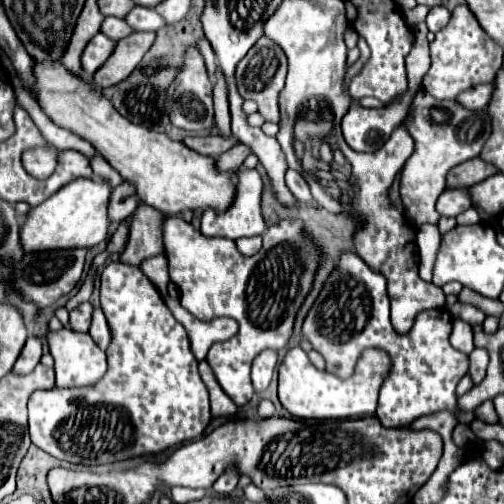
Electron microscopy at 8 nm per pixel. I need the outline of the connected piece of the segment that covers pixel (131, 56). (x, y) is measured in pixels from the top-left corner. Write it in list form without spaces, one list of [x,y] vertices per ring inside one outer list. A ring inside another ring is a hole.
[[[132,32],[130,36],[116,42],[116,50],[112,58],[94,74],[94,82],[100,88],[114,86],[130,76],[130,72],[140,64],[142,56],[152,46],[156,34],[154,32]]]

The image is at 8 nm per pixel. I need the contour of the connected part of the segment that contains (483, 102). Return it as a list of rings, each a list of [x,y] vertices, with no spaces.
[[[480,84],[480,86],[472,86],[472,90],[464,90],[464,94],[460,94],[460,98],[456,98],[462,106],[468,106],[468,110],[484,110],[490,102],[492,96],[492,84]]]

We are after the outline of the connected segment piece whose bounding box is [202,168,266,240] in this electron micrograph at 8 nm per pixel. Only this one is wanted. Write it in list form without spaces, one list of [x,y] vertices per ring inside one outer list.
[[[240,168],[236,172],[236,186],[236,202],[232,202],[232,206],[224,210],[224,214],[216,214],[216,210],[204,210],[202,234],[224,236],[232,240],[264,234],[266,224],[260,212],[260,174],[256,170]]]

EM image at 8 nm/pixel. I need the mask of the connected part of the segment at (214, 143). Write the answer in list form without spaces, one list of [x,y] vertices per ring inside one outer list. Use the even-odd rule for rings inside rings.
[[[188,136],[188,138],[184,138],[184,144],[204,156],[218,158],[222,152],[236,146],[238,140],[234,136],[228,136],[228,138],[224,138],[224,136]]]

